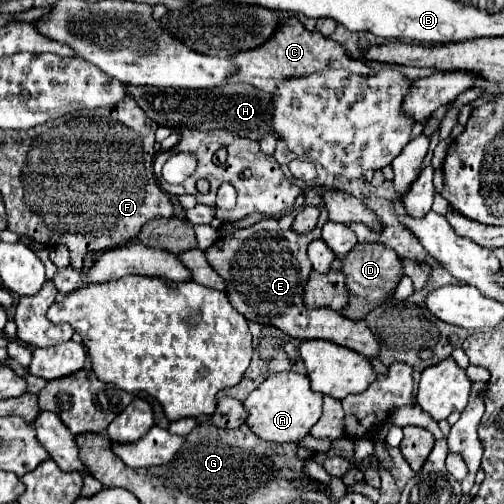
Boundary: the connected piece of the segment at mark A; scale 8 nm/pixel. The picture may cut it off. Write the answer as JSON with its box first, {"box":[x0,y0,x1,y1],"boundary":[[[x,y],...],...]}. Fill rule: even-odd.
{"box":[244,372,322,442],"boundary":[[[280,372],[272,374],[262,382],[246,400],[244,406],[248,410],[246,424],[250,430],[268,442],[298,442],[310,434],[312,426],[318,422],[322,414],[322,394],[312,392],[308,376],[298,372]]]}

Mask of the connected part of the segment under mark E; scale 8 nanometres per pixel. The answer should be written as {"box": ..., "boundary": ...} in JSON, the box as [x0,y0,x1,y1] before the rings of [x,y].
{"box":[206,220,380,358],"boundary":[[[264,220],[258,224],[236,230],[226,238],[218,240],[206,250],[208,264],[224,278],[226,294],[230,304],[246,318],[260,324],[270,324],[280,328],[284,334],[298,340],[330,340],[340,346],[346,346],[366,358],[380,356],[380,344],[366,326],[364,320],[350,320],[340,316],[330,308],[310,310],[302,304],[304,286],[312,272],[312,262],[308,260],[308,244],[320,238],[322,228],[318,226],[304,238],[304,246],[264,246]]]}

